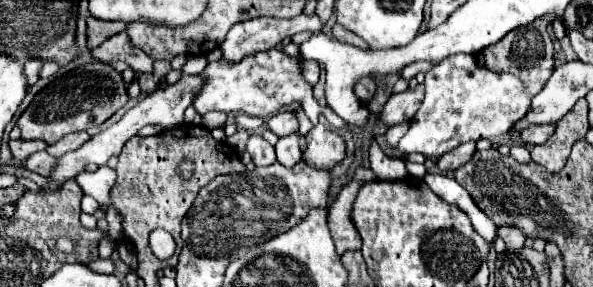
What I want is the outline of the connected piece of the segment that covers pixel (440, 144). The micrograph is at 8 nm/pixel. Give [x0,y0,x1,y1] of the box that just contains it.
[398,54,530,158]

